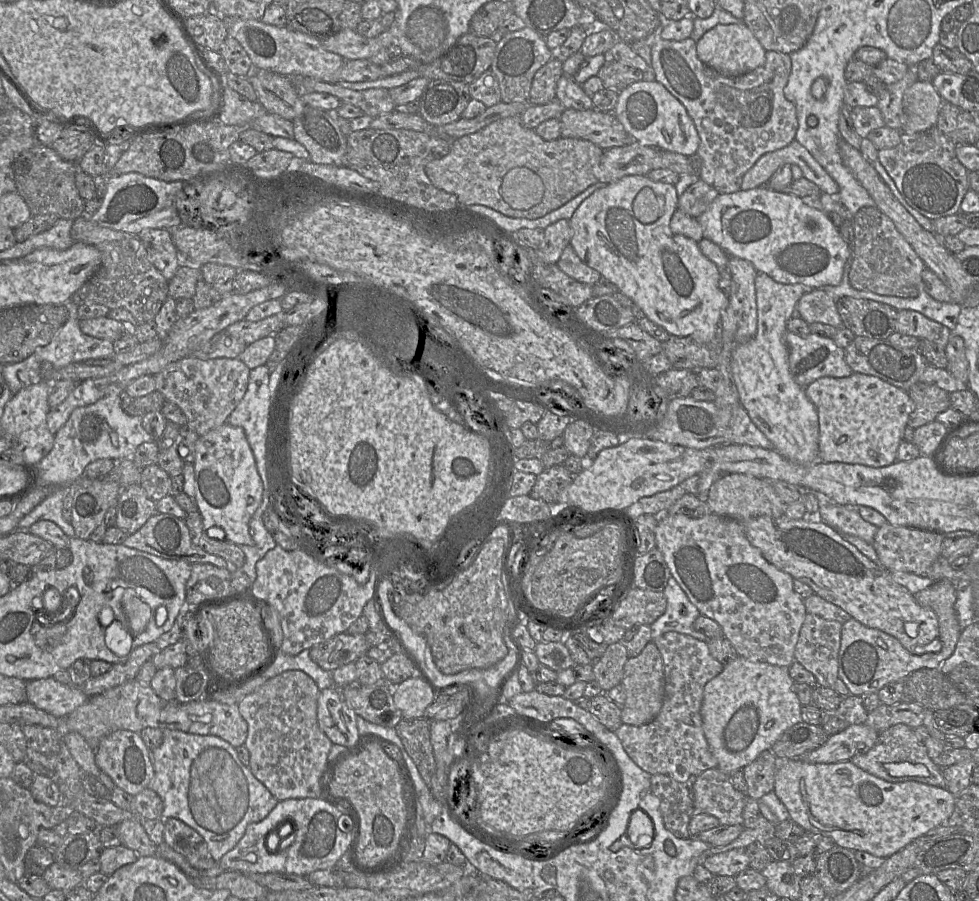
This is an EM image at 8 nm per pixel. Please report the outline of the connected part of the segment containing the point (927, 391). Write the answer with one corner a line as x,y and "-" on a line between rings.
917,382
908,390
914,410
908,418
908,427
917,429
926,425
951,407
950,394
934,384

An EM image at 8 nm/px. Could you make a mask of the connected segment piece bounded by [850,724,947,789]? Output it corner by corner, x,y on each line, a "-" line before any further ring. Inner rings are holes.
905,724
893,725
883,732
879,733
876,744
865,753
858,753
854,755
850,761
860,769
872,774
878,778
892,783
899,783
905,781
916,781
924,784
933,785
940,788
946,788
946,783
942,774
942,770
936,765
928,756
927,748
924,741
921,741
913,728
-
892,762
909,762
914,764
923,764
929,770
928,776
902,776
893,777
885,769
885,763

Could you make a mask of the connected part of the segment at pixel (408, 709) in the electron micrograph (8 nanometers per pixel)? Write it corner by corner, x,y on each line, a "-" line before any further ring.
413,676
393,688
393,700
404,718
423,718
436,694
422,676

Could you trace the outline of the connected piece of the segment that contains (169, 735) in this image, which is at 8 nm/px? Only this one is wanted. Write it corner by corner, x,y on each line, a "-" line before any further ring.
163,730
161,745
150,752
154,775
148,786
163,802
161,818
175,818
194,829
206,842
209,855
216,861
232,850
247,826
262,821
279,802
237,756
235,748
213,735
196,735
180,730

